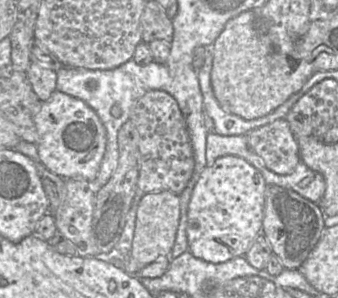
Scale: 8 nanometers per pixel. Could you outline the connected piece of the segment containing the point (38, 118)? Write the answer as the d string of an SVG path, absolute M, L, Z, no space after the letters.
M55 90L42 102L34 118L37 130L37 161L66 179L93 182L106 148L106 131L98 115L84 101Z

